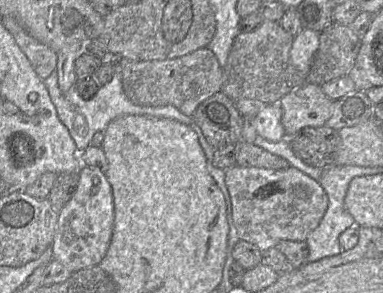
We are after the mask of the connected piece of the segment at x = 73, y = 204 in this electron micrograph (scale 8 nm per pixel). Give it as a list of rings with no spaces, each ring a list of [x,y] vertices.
[[[83,166],[79,173],[75,194],[59,212],[52,242],[53,259],[72,273],[100,264],[109,248],[114,227],[112,188],[105,174],[86,166]]]

